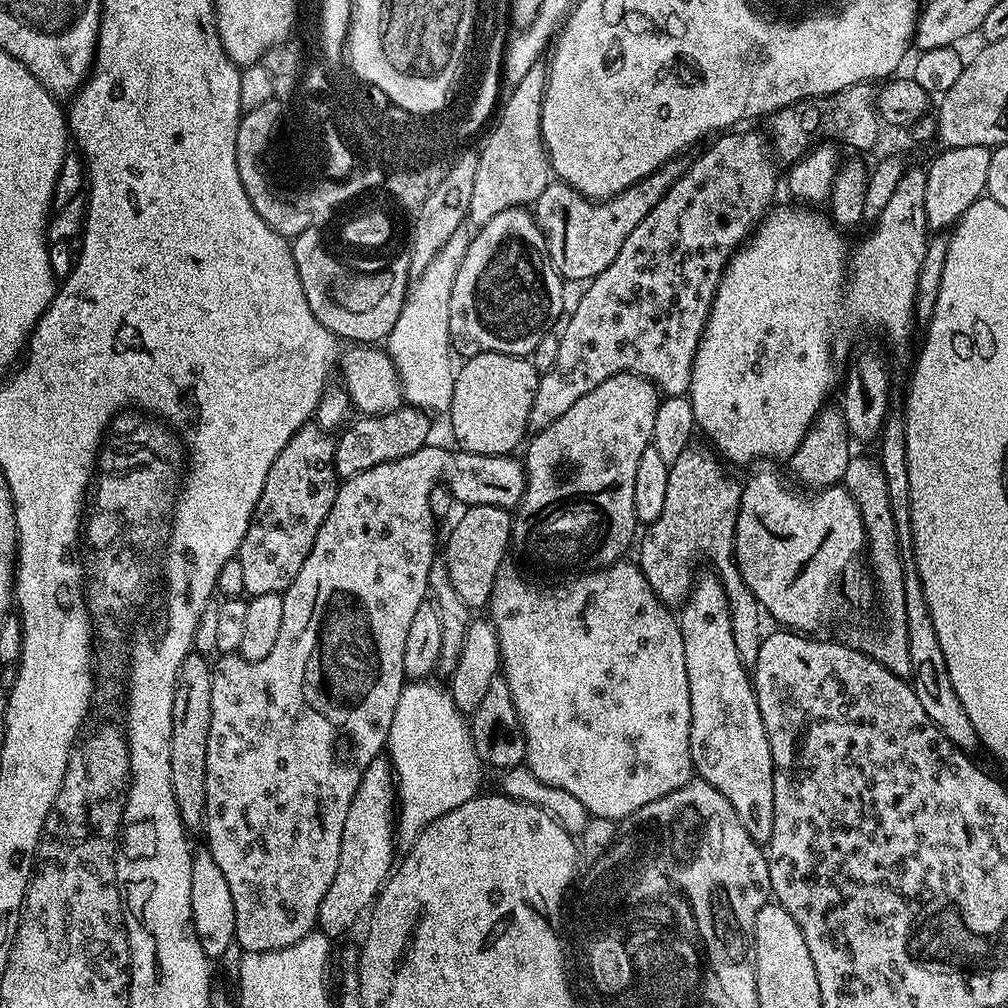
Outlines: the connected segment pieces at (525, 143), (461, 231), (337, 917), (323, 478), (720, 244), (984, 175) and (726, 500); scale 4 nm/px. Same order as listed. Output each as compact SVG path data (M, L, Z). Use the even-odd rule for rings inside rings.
M536 65L515 84L486 144L476 158L474 191L467 219L476 228L484 226L494 215L510 208L533 205L552 176L551 165L541 138L541 103L547 84L547 69Z
M467 223L460 224L450 242L438 250L438 254L426 266L422 275L415 277L407 292L401 313L394 328L386 339L386 351L392 364L396 367L396 376L400 380L403 399L411 407L421 409L429 414L447 413L452 406L452 382L454 364L448 361L448 340L450 333L450 294L458 266L470 246L473 233Z
M379 756L363 772L362 782L351 799L342 828L338 870L319 906L317 927L329 939L335 940L355 922L358 914L375 901L384 881L389 877L395 842L393 818L394 774L388 758Z
M309 422L294 433L290 442L286 442L286 446L278 454L278 458L274 458L274 466L270 466L270 474L266 474L262 494L258 498L252 521L242 538L238 553L242 566L242 582L245 593L249 597L258 594L287 592L289 586L294 582L298 570L302 570L302 566L314 546L314 538L318 534L322 522L330 514L336 497L338 477L332 468L335 449L336 440L329 433L323 432L315 422Z
M739 132L721 135L717 144L710 145L693 164L685 167L684 173L666 190L650 214L634 226L630 238L622 242L618 258L585 287L588 289L577 302L564 333L559 333L560 345L554 366L539 377L528 419L533 433L549 428L574 406L574 402L578 402L578 398L623 372L643 376L665 397L683 397L687 393L700 335L712 309L712 299L724 277L724 267L733 252L751 237L760 221L768 215L776 196L778 164L769 137L759 136L756 132Z
M962 146L949 148L941 153L926 168L926 222L932 230L951 229L964 212L970 210L985 195L990 178L992 149Z
M689 443L678 458L668 466L668 477L666 478L666 502L662 506L662 514L653 524L647 525L644 541L640 544L640 573L650 582L656 599L665 606L676 606L681 603L683 597L692 590L694 583L694 571L692 567L696 564L696 555L712 548L720 540L720 531L724 528L724 536L728 542L736 539L736 519L740 513L741 485L735 484L728 476L720 473L721 461L717 453L711 447Z

